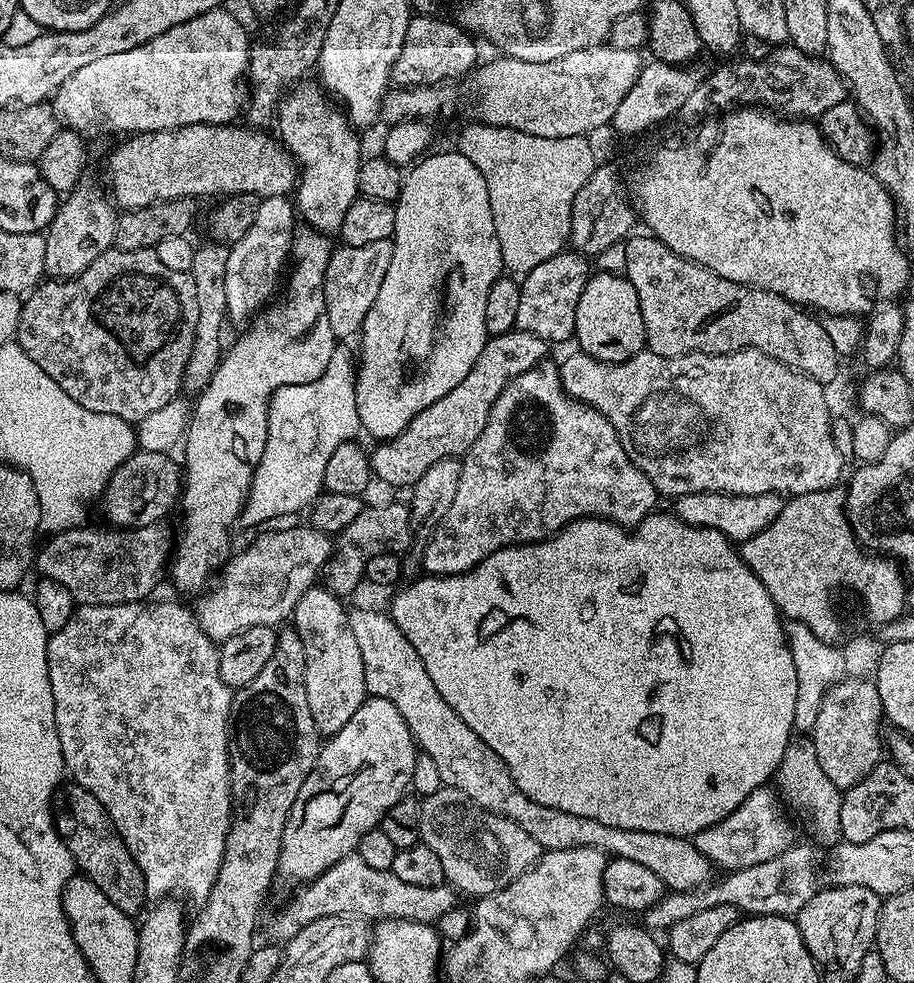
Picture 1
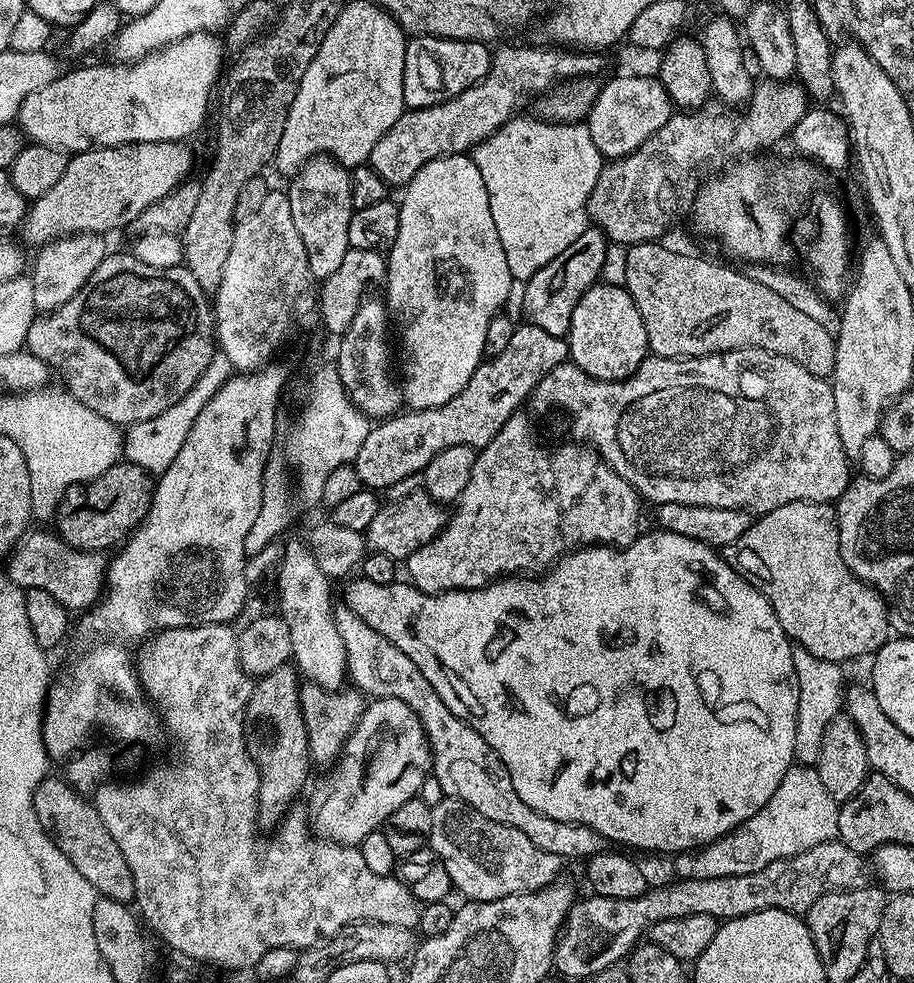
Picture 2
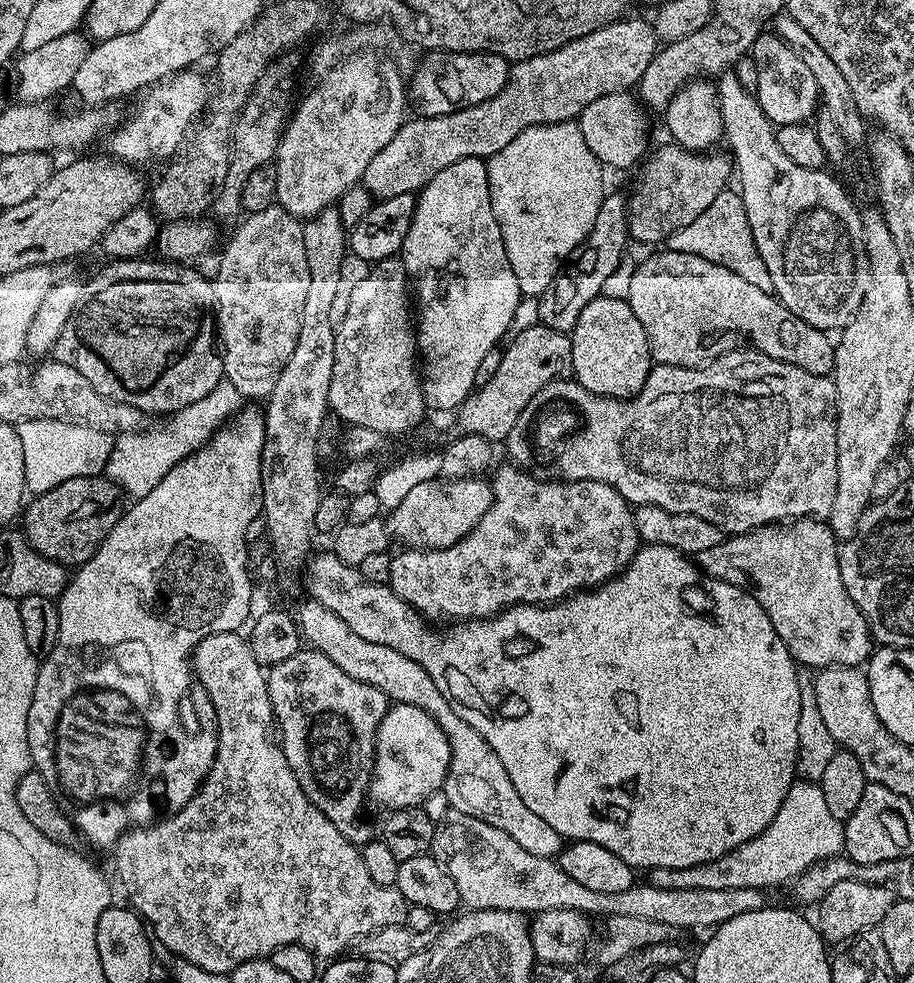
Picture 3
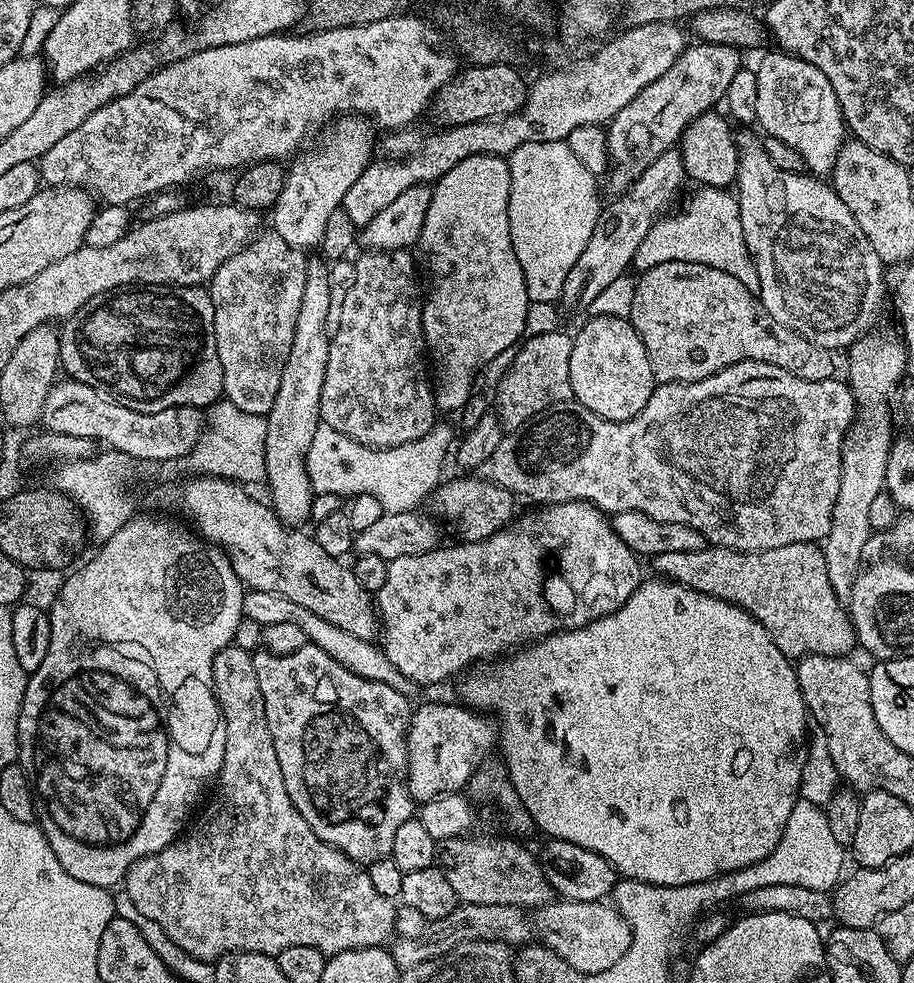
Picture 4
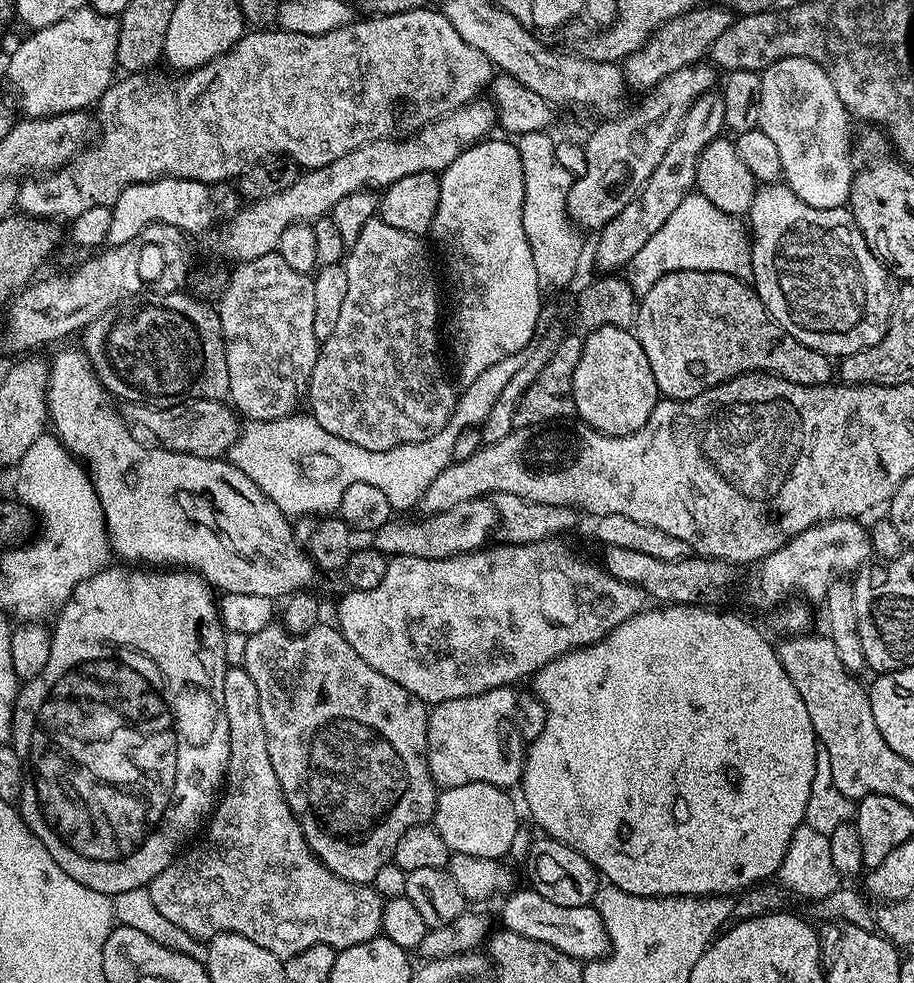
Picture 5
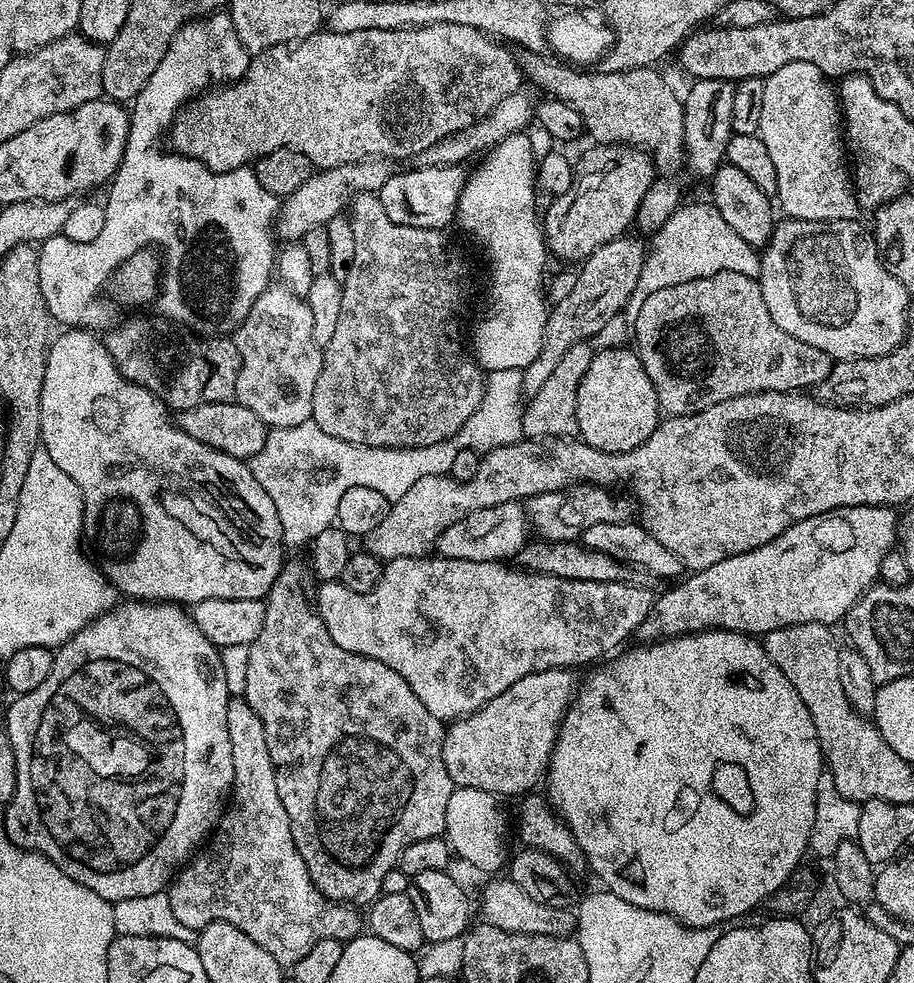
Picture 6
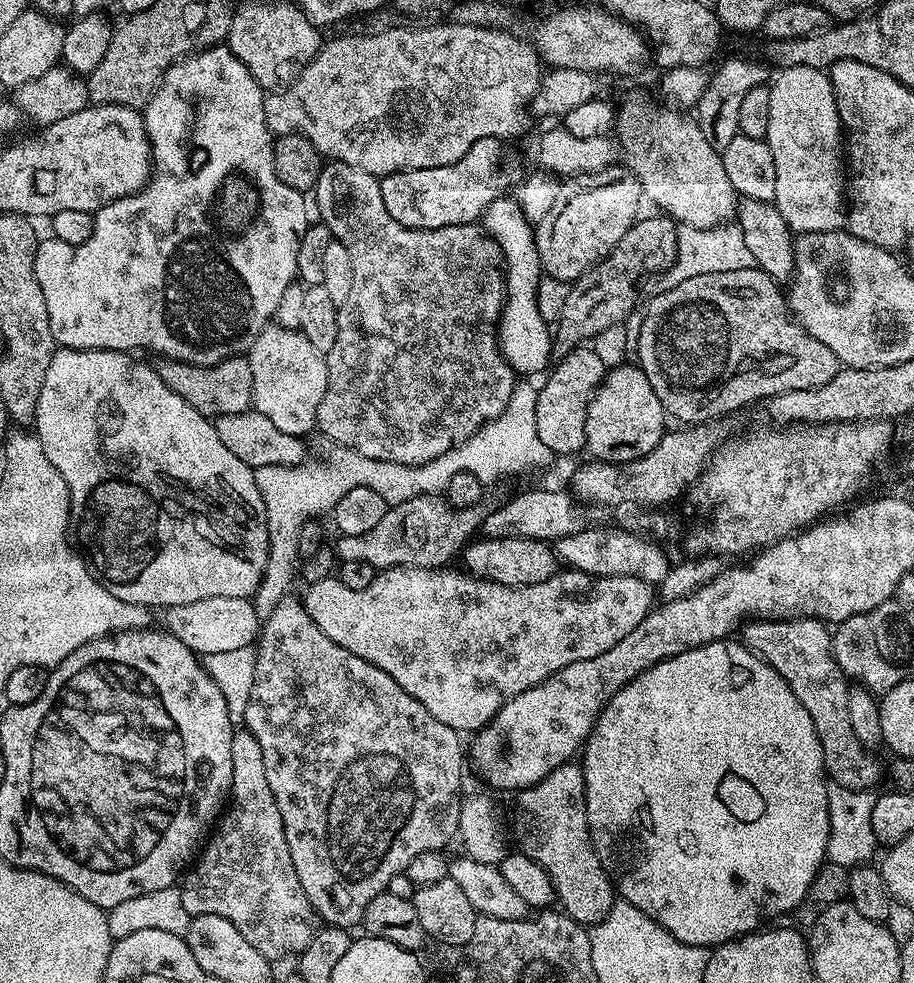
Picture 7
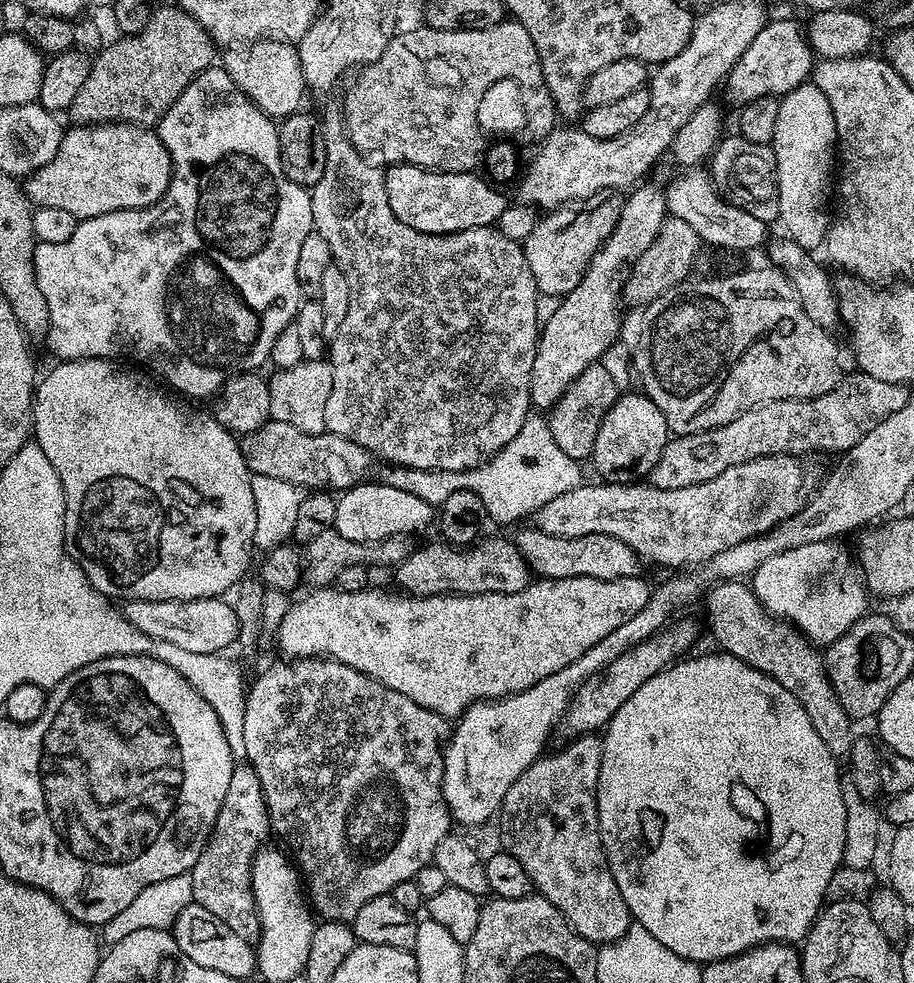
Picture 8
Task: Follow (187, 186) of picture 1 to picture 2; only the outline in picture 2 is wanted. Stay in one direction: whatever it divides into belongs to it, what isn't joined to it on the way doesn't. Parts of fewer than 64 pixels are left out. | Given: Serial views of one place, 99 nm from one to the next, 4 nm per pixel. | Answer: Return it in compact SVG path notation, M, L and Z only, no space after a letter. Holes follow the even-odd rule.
M179 140L166 142L142 142L141 144L119 144L113 148L91 148L88 152L77 152L69 159L62 178L46 190L46 194L35 197L24 217L22 233L28 244L43 246L51 240L61 240L63 236L73 236L79 232L109 234L115 228L135 225L140 212L146 206L154 206L158 198L166 198L170 190L184 183L193 175L192 152L187 143Z

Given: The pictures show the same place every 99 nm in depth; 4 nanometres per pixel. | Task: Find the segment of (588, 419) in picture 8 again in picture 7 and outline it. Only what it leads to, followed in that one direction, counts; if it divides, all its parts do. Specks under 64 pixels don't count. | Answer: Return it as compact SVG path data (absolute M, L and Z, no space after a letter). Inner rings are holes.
M581 346L559 357L554 367L547 373L548 381L544 385L542 383L539 385L536 394L538 436L557 457L568 456L571 452L585 451L586 414L592 395L599 390L605 375L606 369L602 358L598 358L598 354L594 354L590 346Z

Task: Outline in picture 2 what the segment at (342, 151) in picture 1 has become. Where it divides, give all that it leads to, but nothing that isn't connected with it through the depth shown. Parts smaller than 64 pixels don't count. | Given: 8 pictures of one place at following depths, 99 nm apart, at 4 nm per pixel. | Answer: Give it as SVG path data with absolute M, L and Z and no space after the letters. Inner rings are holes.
M317 156L308 161L295 176L291 177L286 191L290 202L290 214L294 217L294 226L306 246L306 262L310 262L310 274L318 282L330 278L334 270L346 258L350 247L350 218L353 214L350 198L349 169L330 156Z

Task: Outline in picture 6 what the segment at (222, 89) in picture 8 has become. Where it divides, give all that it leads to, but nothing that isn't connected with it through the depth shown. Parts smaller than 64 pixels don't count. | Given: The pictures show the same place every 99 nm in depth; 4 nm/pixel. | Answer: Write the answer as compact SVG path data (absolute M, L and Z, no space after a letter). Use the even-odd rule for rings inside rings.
M217 10L190 20L180 27L178 34L174 34L166 54L162 54L162 62L158 62L158 70L150 74L150 82L146 82L135 100L131 101L124 161L107 185L108 200L103 201L106 223L102 225L102 234L98 234L94 242L70 242L70 238L61 234L39 245L38 282L42 282L42 298L46 298L48 315L55 323L57 320L64 324L60 326L68 328L111 329L117 323L118 315L115 306L106 297L100 296L104 283L108 279L109 283L119 273L120 267L131 256L138 254L138 250L153 246L162 253L162 284L165 289L168 287L168 296L161 295L158 300L159 315L177 326L183 326L189 333L219 336L235 333L250 314L254 302L270 286L274 276L278 255L274 229L281 201L270 194L266 186L262 186L251 167L215 172L193 156L160 149L160 139L165 139L181 108L213 86L227 86L242 80L249 59L250 53L238 38L227 11Z

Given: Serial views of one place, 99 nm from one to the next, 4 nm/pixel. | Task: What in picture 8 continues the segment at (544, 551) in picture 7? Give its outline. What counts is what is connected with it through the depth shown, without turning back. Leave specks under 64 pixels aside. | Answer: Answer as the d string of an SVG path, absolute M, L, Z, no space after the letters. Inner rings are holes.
M488 536L476 540L475 543L469 544L467 547L453 547L447 542L439 542L440 544L424 544L421 546L413 547L408 556L400 564L395 565L394 572L396 572L396 580L401 584L399 587L403 589L405 593L414 596L465 596L466 594L518 594L518 590L526 590L526 586L532 583L534 579L534 573L531 568L528 567L526 558L522 558L522 554L518 550L518 546L511 539L503 540L500 536Z

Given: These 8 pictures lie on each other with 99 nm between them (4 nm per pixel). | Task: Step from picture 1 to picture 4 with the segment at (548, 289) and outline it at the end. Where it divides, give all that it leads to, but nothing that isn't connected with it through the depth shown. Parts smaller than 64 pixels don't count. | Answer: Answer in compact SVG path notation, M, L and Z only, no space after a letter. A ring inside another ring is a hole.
M675 147L668 148L621 194L609 199L601 207L598 226L594 226L594 234L590 234L590 242L586 242L586 250L574 262L566 286L562 290L560 300L572 308L587 309L598 294L602 294L605 286L610 286L614 278L625 275L633 267L635 251L643 238L649 233L657 220L665 213L664 207L676 196L676 191L686 184L684 163Z

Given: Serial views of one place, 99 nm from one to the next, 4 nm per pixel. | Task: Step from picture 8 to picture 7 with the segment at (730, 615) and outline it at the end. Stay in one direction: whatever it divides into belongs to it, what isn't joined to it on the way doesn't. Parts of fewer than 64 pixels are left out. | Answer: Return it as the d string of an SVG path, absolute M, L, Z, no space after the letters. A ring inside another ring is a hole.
M797 618L795 620L752 620L742 628L742 643L749 652L756 653L762 660L767 660L772 669L794 690L798 702L806 706L806 714L814 718L814 730L824 747L824 762L829 773L832 772L839 783L847 788L859 789L860 780L868 780L872 776L872 764L864 760L860 764L862 745L856 740L854 730L851 729L847 713L847 694L850 687L849 677L844 675L838 662L832 656L832 632L823 620L815 618Z

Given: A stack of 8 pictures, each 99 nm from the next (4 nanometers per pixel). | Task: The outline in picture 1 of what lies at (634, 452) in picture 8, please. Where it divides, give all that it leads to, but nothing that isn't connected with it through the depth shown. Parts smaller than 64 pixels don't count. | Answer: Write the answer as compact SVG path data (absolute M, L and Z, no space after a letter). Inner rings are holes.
M593 271L582 290L582 298L578 298L576 311L576 335L574 337L579 351L590 354L604 362L617 364L626 361L634 354L645 351L644 323L642 322L642 306L638 306L638 294L627 276L619 272Z

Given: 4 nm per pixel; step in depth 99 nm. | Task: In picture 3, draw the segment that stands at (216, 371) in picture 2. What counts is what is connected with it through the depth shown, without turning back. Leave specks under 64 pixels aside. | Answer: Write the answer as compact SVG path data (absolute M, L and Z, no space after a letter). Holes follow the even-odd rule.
M222 379L210 394L206 394L206 398L194 402L194 406L186 406L181 412L171 413L161 428L153 432L137 430L117 435L108 459L107 479L125 497L139 498L150 494L150 490L154 490L154 486L158 486L158 482L162 482L162 478L174 470L174 466L203 448L219 428L225 427L235 417L241 407L242 397L238 390L234 390L234 382Z

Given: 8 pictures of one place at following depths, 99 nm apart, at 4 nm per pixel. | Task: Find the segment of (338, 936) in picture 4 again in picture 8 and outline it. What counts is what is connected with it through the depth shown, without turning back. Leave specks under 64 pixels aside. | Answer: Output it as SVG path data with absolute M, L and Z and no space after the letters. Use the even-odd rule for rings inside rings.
M237 763L230 774L230 787L226 790L222 810L218 810L216 825L190 875L194 903L210 910L214 918L222 918L238 938L249 942L260 938L260 918L252 898L252 861L267 836L270 836L268 804L264 801L258 774L251 764Z

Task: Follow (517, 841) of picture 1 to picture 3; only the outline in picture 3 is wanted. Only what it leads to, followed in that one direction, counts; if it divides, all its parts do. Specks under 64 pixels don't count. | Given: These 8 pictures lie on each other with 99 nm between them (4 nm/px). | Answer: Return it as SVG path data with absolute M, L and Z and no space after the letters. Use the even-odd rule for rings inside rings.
M449 810L436 826L436 837L432 843L434 855L443 864L444 869L454 878L458 885L461 905L468 910L510 910L521 914L535 914L546 910L574 910L583 912L589 918L607 918L610 916L633 916L634 918L650 918L654 922L662 922L668 928L708 928L715 930L720 924L730 922L730 918L738 918L738 914L750 914L754 910L765 907L765 893L759 888L670 888L661 886L654 888L650 884L633 886L626 890L618 890L618 894L598 894L598 890L589 890L581 886L561 870L559 863L552 858L538 858L534 854L522 850L510 834L498 830L498 826L490 826L490 822L482 822L482 818L470 818L470 814L462 814Z

